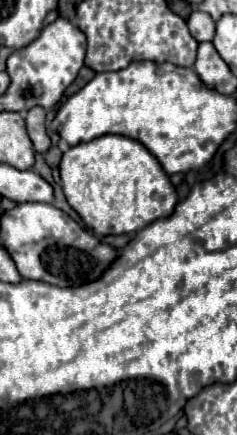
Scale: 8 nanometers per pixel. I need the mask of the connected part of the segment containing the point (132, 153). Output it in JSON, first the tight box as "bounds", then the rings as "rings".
{"bounds":[60,135,178,235],"rings":[[[102,135],[88,143],[70,147],[60,161],[60,177],[62,177],[62,191],[66,195],[66,201],[80,215],[84,225],[92,229],[96,235],[136,233],[146,225],[154,223],[156,219],[164,219],[172,215],[178,199],[158,159],[140,141],[122,135]]]}

